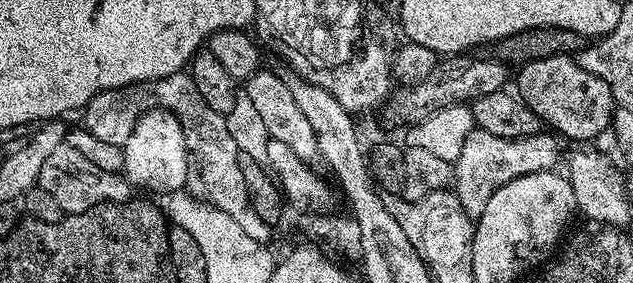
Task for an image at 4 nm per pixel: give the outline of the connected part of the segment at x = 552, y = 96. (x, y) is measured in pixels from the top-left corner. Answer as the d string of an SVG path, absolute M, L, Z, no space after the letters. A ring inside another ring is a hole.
M553 55L549 59L537 59L537 63L529 63L518 70L519 89L518 96L538 115L540 122L544 126L550 127L560 138L568 137L575 143L587 143L590 137L595 137L598 133L608 132L613 121L613 114L617 108L615 97L609 91L609 87L597 75L585 71L574 56Z

